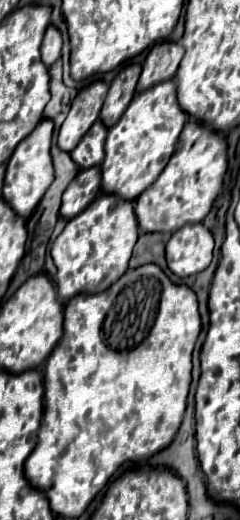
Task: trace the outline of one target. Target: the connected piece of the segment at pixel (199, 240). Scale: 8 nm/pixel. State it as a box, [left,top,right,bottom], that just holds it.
[167,223,213,277]

